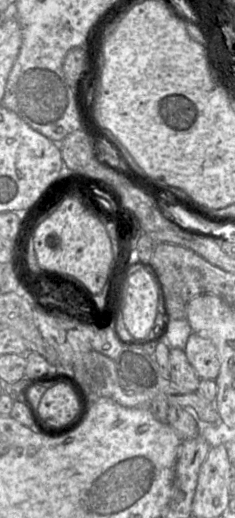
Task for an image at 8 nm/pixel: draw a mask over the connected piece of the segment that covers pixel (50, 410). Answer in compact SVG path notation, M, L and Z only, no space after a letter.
M57 384L47 388L37 409L48 424L56 429L65 429L75 420L79 403L70 386Z

